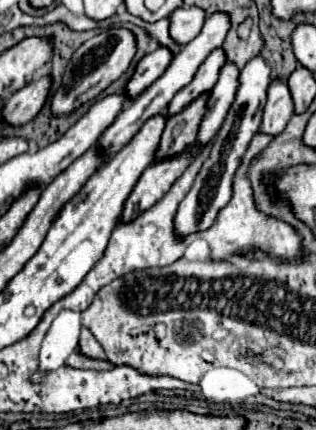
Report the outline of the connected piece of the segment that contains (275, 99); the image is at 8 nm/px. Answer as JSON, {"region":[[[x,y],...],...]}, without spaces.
{"region":[[[274,78],[268,88],[268,102],[264,108],[260,132],[266,132],[270,136],[280,134],[286,128],[292,114],[294,114],[294,102],[288,84],[280,78]]]}

